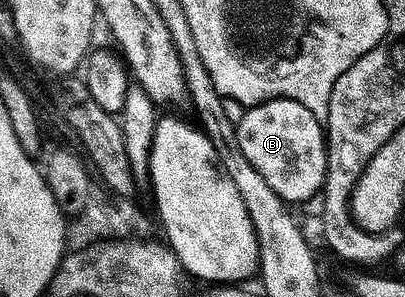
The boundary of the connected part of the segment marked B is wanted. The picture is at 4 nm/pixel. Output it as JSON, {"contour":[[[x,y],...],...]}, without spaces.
{"contour":[[[269,101],[263,105],[247,108],[242,122],[237,122],[240,151],[248,163],[264,179],[276,195],[291,206],[300,207],[306,200],[323,192],[326,188],[326,168],[328,167],[328,135],[323,122],[295,101]]]}

